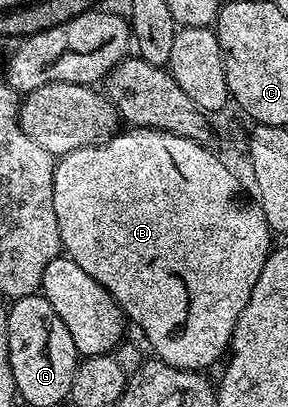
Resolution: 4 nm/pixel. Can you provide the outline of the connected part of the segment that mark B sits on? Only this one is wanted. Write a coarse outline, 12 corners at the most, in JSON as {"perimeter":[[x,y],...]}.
{"perimeter":[[208,145],[60,155],[64,253],[205,372],[269,259]]}

